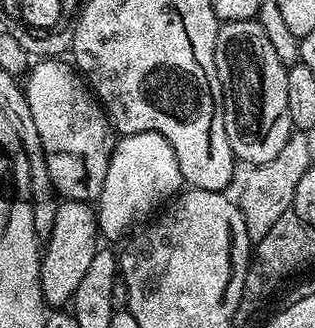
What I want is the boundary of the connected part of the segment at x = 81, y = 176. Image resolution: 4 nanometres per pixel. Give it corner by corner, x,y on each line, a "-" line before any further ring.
42,57
35,63
38,64
30,71
30,84
27,82
24,90
32,121
36,121
36,130
40,132
40,145
44,145
54,190
62,199
93,204
102,198
116,132
73,62
62,57

